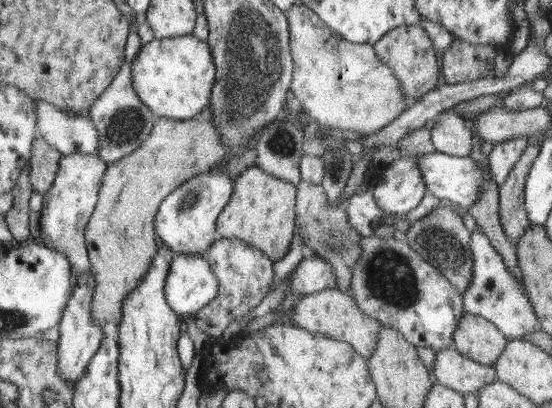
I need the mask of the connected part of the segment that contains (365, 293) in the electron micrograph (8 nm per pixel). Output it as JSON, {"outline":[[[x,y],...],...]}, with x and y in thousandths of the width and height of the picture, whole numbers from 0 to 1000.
{"outline":[[[658,581],[654,608],[658,632],[647,635],[636,689],[636,723],[645,730],[654,760],[701,804],[716,804],[752,848],[772,848],[790,863],[817,843],[819,819],[839,770],[839,721],[806,681],[804,669],[774,642],[737,588],[728,591],[719,581]]]}

